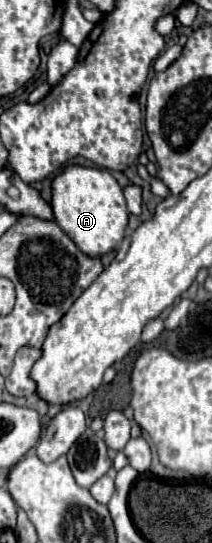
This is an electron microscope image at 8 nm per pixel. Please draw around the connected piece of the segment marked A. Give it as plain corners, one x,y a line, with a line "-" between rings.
67,165
55,179
53,179
53,195
51,207
57,225
77,243
77,247
93,257
105,255
115,249
127,229
127,207
121,185
115,177
105,169
95,167
81,167
81,165

